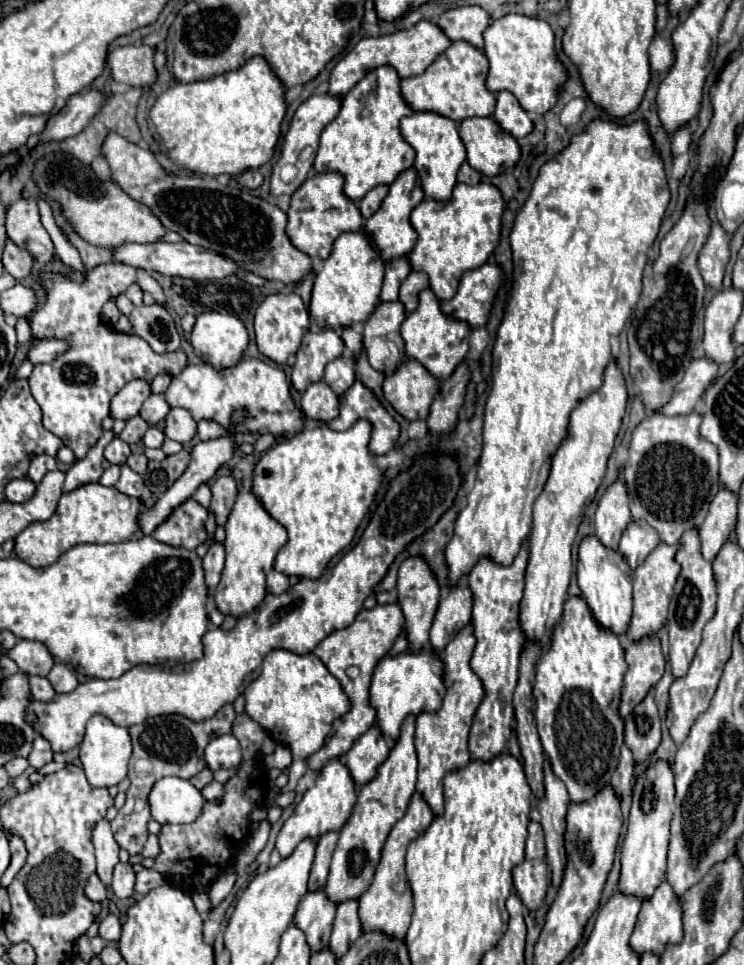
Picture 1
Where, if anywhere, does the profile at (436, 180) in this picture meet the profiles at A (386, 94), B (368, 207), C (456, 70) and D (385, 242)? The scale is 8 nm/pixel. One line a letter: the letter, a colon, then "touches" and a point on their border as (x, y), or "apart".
A: touches (404, 138)
B: apart
C: touches (438, 114)
D: touches (420, 181)

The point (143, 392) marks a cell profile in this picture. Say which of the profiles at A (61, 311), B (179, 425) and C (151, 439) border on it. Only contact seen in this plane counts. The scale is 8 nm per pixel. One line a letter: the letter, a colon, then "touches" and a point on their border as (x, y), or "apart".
A: touches (122, 388)
B: apart
C: apart

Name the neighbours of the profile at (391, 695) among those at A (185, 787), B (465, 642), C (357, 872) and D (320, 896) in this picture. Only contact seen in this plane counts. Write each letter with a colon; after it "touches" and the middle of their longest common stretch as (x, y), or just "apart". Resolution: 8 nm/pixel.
A: apart
B: touches (444, 693)
C: touches (402, 723)
D: apart

